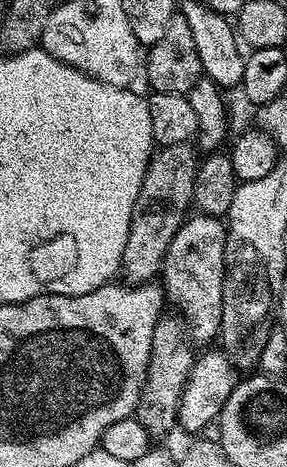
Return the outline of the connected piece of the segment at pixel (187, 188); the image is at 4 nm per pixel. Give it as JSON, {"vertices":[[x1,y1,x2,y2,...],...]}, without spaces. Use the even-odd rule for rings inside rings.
{"vertices":[[191,141,164,145,152,153,129,223,129,239,121,266,124,282,151,283,162,274,169,243,173,243,173,235,177,235,192,208,193,183,197,179,200,162,200,154]]}

